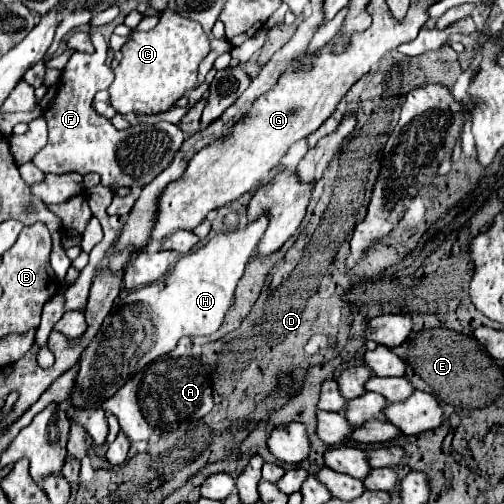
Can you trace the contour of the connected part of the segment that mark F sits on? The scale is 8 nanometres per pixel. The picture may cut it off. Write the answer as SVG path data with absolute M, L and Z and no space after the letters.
M90 33L94 43L94 53L74 53L68 65L62 71L58 93L54 101L44 111L48 123L48 145L34 155L32 163L44 173L98 173L102 177L104 187L144 187L158 173L166 169L170 159L176 155L184 141L184 133L178 125L162 121L162 123L142 123L128 127L124 131L116 131L110 123L104 123L106 117L98 115L92 107L92 97L100 89L108 89L114 73L106 63L108 45L100 33Z

